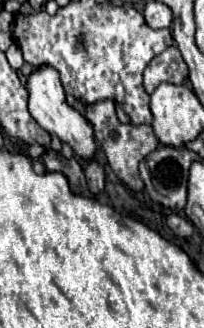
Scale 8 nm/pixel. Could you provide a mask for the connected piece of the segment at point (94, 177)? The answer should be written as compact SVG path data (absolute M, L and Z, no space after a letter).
M90 161L84 167L84 175L86 175L86 181L88 181L88 189L94 195L104 189L104 169L98 165L98 161Z

